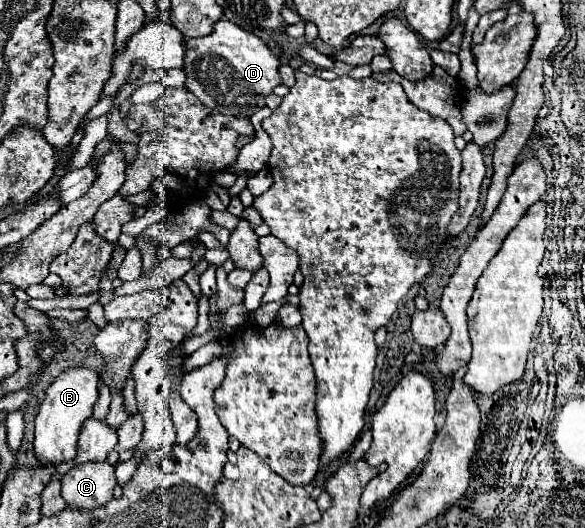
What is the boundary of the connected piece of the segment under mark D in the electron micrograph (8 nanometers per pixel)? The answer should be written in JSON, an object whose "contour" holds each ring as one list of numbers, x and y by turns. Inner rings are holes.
{"contour":[[229,21,215,23,215,31,207,37,187,41,187,89,209,109,219,109,223,115,249,119,257,107,265,107,265,97,281,85,279,65,279,57,273,55,263,39]]}

